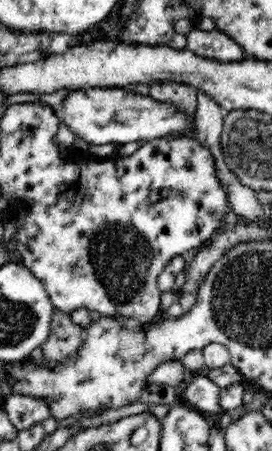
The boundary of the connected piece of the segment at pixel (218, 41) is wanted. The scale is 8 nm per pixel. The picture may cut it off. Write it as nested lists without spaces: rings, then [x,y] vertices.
[[[196,25],[187,36],[187,49],[202,58],[219,63],[242,61],[245,56],[243,49],[231,38],[218,30],[199,31]]]

